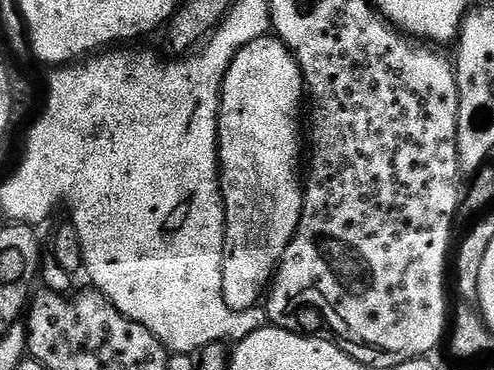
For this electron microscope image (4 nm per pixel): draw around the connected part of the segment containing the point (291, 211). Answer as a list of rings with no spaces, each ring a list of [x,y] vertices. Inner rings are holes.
[[[272,34],[259,37],[251,41],[251,45],[243,45],[231,61],[227,69],[227,77],[221,86],[221,104],[217,114],[217,146],[219,148],[219,178],[221,180],[221,199],[225,203],[225,248],[223,249],[223,301],[227,309],[235,313],[249,311],[257,302],[262,302],[263,296],[268,292],[273,276],[277,273],[277,264],[280,263],[287,245],[291,245],[291,237],[295,237],[295,229],[299,229],[299,221],[303,213],[303,201],[305,192],[303,190],[303,123],[301,127],[301,107],[303,111],[303,100],[306,98],[305,78],[301,75],[299,65],[292,53],[283,45],[283,41]]]

